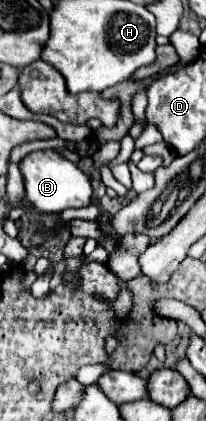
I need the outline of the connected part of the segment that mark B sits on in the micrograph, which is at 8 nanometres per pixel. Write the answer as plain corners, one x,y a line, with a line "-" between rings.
53,149
33,151
19,161
19,169
25,183
25,199
31,205
31,209
39,213
61,213
69,207
91,205
91,185
87,175
61,153

